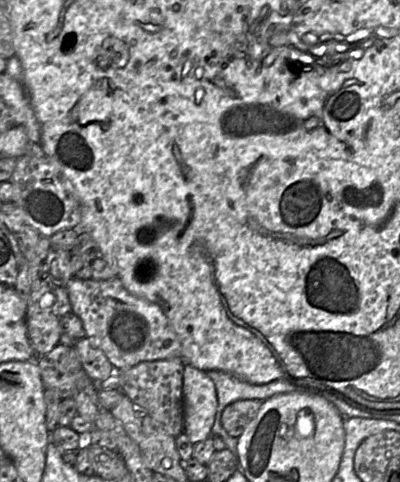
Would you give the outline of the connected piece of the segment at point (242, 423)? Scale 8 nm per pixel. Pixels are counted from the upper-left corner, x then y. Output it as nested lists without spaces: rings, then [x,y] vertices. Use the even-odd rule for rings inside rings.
[[[238,400],[227,405],[221,415],[221,424],[229,436],[237,438],[257,415],[262,400]]]

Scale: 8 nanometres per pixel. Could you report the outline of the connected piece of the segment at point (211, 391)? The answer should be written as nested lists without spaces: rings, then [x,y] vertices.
[[[185,364],[183,398],[184,433],[194,445],[211,437],[218,405],[213,380],[203,370]]]

